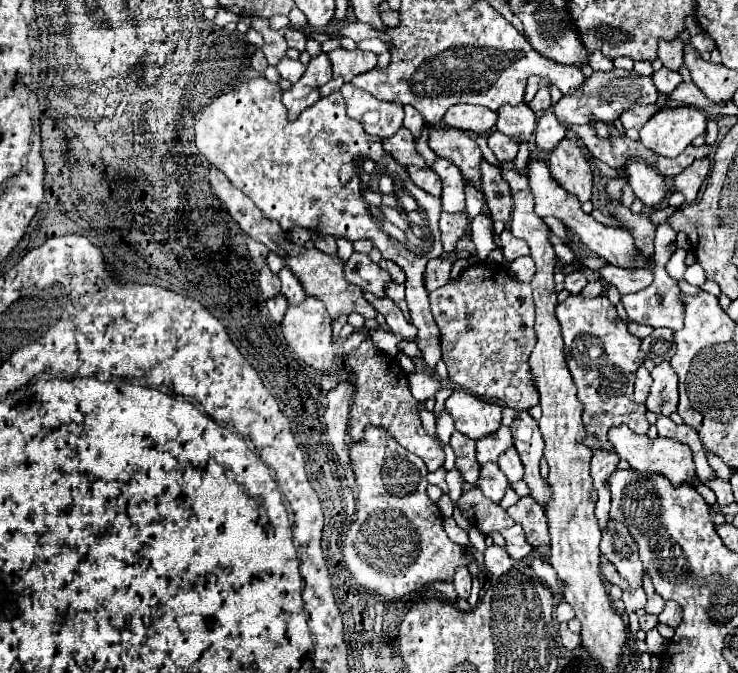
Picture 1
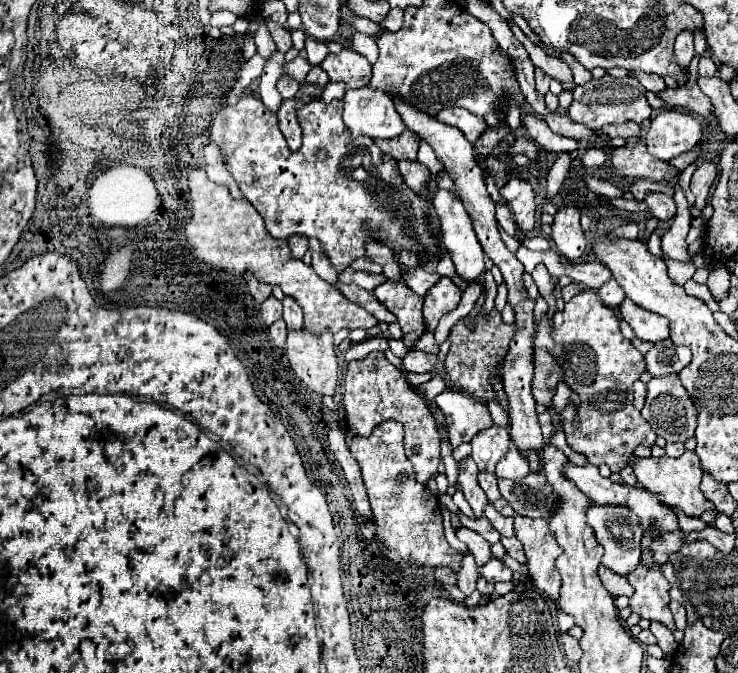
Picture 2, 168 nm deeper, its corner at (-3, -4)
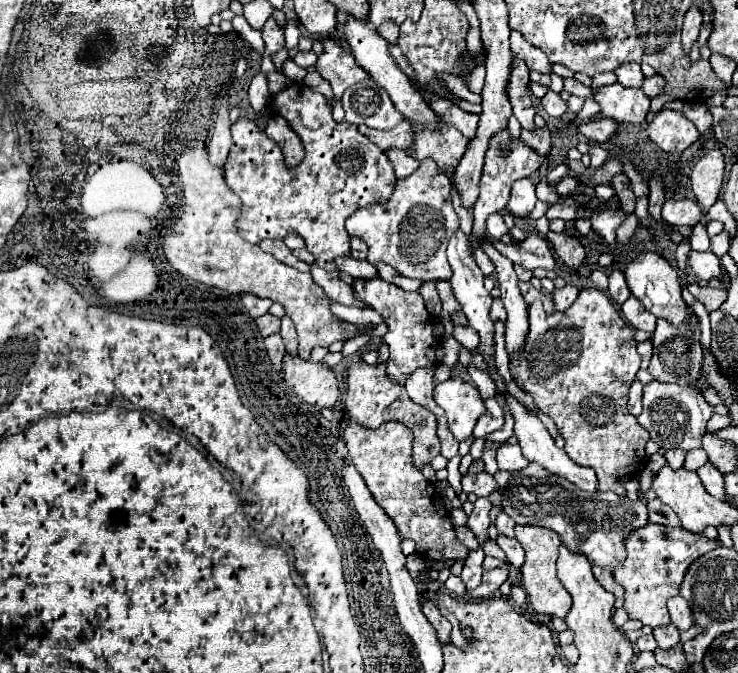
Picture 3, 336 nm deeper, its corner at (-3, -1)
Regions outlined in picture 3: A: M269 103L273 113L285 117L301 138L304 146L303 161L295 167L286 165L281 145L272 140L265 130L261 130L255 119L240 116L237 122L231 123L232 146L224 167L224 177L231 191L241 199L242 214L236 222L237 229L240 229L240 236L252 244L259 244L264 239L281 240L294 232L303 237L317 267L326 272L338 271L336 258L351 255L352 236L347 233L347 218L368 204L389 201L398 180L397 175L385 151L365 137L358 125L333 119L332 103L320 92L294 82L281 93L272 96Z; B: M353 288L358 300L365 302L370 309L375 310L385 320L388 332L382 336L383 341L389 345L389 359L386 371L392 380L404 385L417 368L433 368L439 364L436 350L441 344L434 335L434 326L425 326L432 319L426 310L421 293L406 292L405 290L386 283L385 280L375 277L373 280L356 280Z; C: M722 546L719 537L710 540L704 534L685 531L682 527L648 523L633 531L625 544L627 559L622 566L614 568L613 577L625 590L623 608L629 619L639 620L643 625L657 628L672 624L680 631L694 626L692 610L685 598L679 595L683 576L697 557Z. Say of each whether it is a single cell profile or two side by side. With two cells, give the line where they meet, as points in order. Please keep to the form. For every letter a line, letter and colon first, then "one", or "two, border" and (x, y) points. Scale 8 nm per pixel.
A: one
B: one
C: two, border (678, 595), (674, 595), (666, 603), (671, 623)

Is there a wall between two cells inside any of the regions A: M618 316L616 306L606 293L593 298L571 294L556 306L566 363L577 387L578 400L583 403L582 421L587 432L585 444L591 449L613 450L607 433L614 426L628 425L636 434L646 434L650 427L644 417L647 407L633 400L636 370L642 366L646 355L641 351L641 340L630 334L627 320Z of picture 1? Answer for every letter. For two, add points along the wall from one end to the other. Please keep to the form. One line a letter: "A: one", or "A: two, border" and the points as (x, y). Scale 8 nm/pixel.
A: one

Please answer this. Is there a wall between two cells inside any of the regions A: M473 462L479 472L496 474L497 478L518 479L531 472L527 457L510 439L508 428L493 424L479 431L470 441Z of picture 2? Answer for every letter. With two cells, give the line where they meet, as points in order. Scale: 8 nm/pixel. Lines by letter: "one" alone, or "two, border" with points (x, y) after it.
A: two, border (511, 441), (508, 449), (496, 462), (496, 473)

